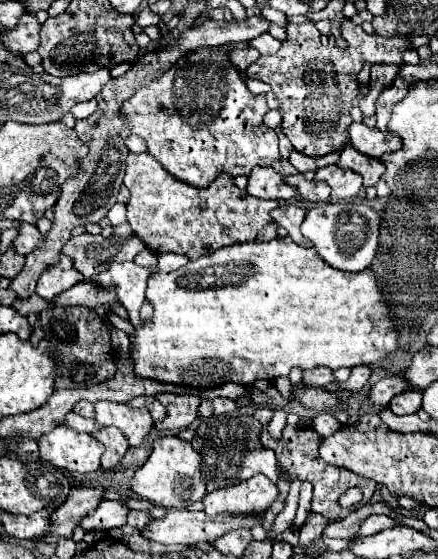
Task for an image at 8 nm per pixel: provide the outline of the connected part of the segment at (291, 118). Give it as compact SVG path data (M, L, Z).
M347 18L341 24L341 34L349 42L347 50L339 50L333 36L327 36L327 44L323 44L315 22L287 24L287 40L279 52L261 56L245 72L249 78L259 78L271 84L283 116L283 134L307 156L323 156L345 146L347 128L351 124L349 110L353 98L359 94L357 74L363 70L363 64L395 64L397 68L403 68L403 54L413 48L407 36L385 38L367 34Z

